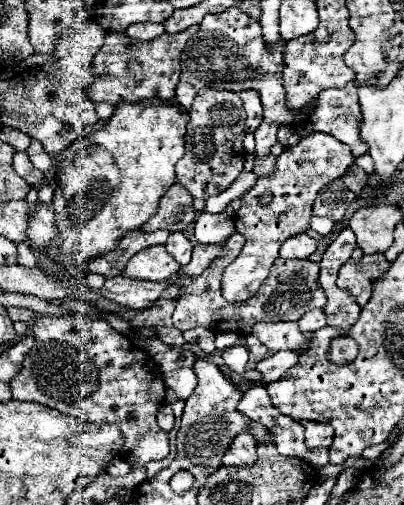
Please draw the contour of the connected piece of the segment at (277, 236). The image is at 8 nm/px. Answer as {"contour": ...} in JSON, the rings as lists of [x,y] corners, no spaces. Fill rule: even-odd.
{"contour":[[[312,132],[304,136],[296,146],[284,148],[280,158],[276,160],[274,176],[258,178],[256,186],[244,194],[242,208],[236,212],[236,232],[246,238],[246,244],[222,274],[222,296],[228,302],[244,302],[258,292],[270,272],[270,266],[278,258],[278,248],[282,246],[282,242],[310,228],[316,194],[332,180],[344,176],[344,172],[352,164],[354,158],[350,154],[350,148],[322,132]],[[264,192],[270,192],[274,196],[272,204],[266,208],[258,204],[258,196]]]}

